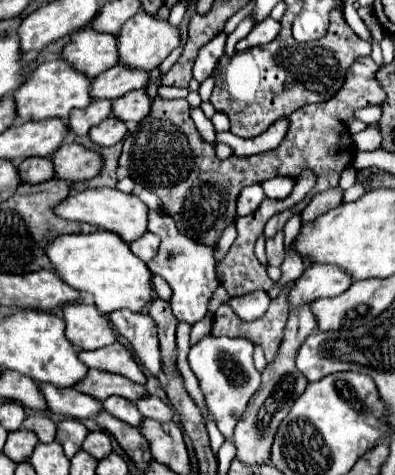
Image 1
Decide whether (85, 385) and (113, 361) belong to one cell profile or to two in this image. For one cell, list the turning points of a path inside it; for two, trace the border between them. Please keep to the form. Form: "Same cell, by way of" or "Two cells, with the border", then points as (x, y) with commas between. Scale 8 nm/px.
Two cells, with the border (89, 370), (99, 369), (100, 371), (107, 371), (108, 373), (123, 375), (126, 379), (130, 379), (130, 381), (133, 381), (134, 383), (145, 385)

